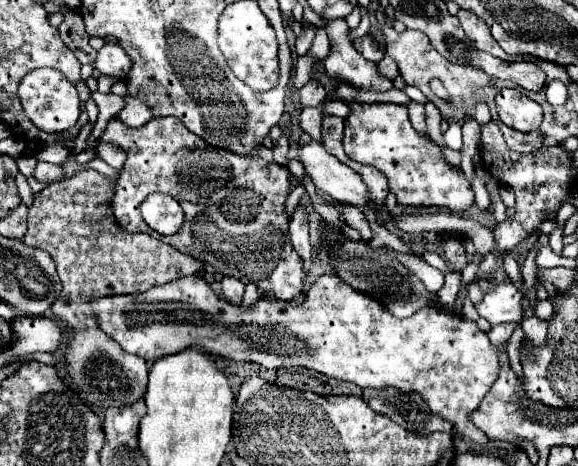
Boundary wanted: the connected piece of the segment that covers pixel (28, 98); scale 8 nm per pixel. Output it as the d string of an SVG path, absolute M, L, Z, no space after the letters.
M36 69L28 73L18 89L22 107L32 123L36 123L42 131L62 133L73 127L81 114L81 101L74 85L56 69Z

